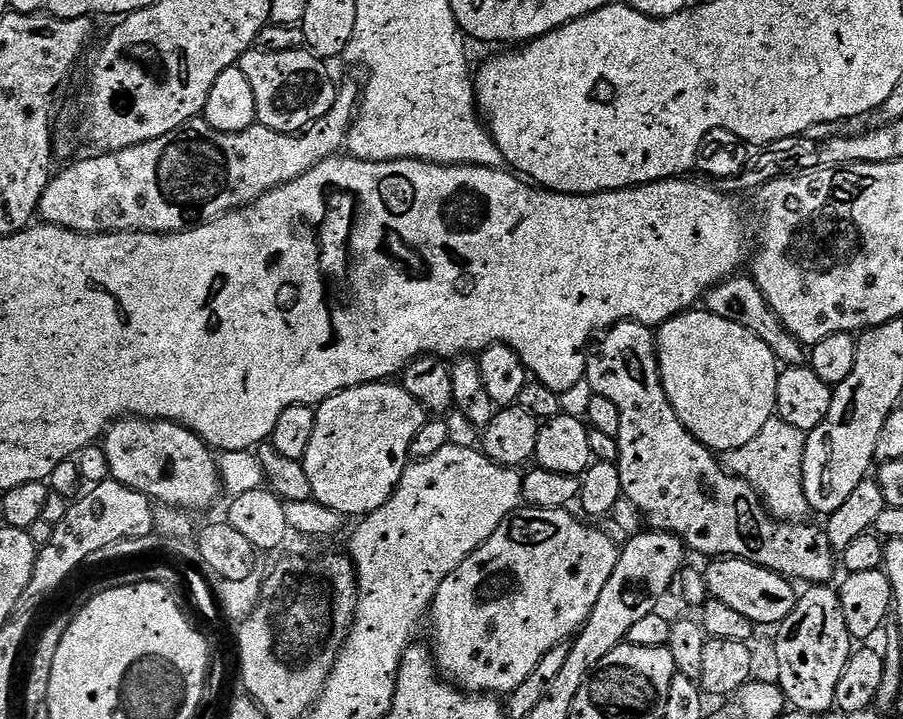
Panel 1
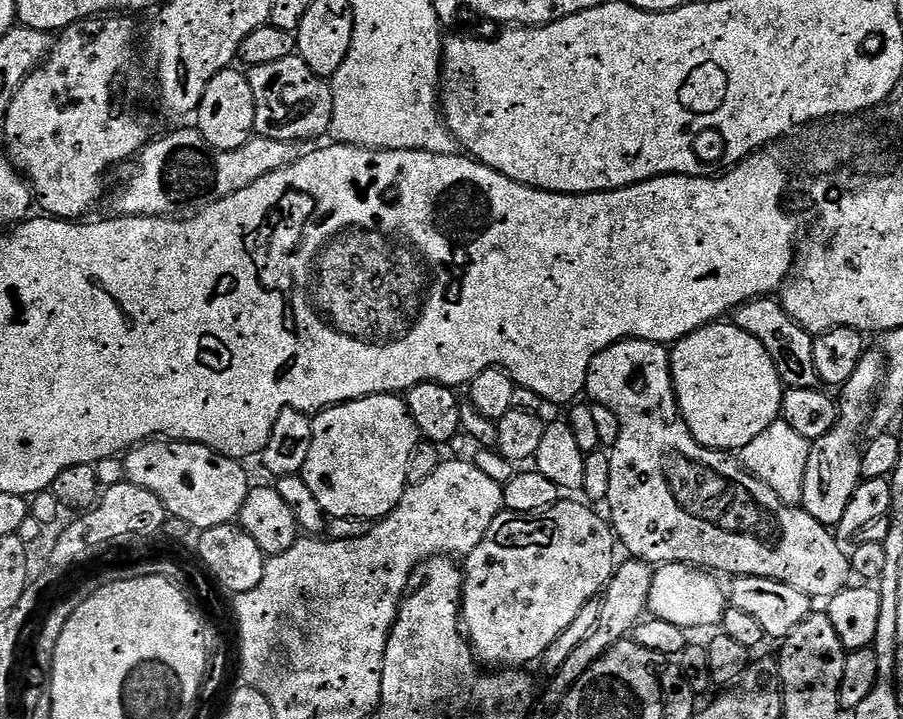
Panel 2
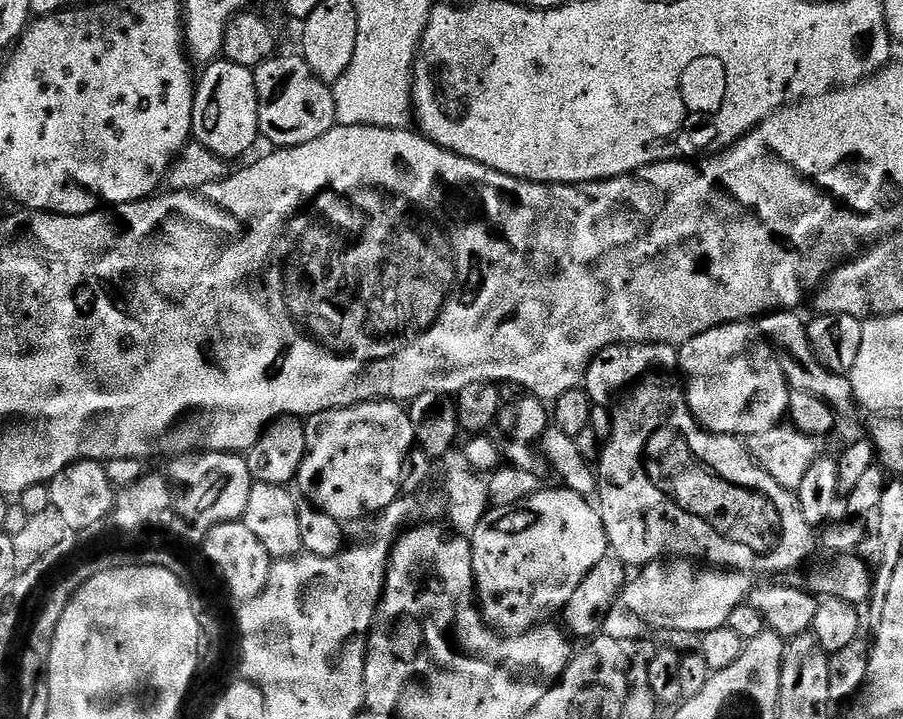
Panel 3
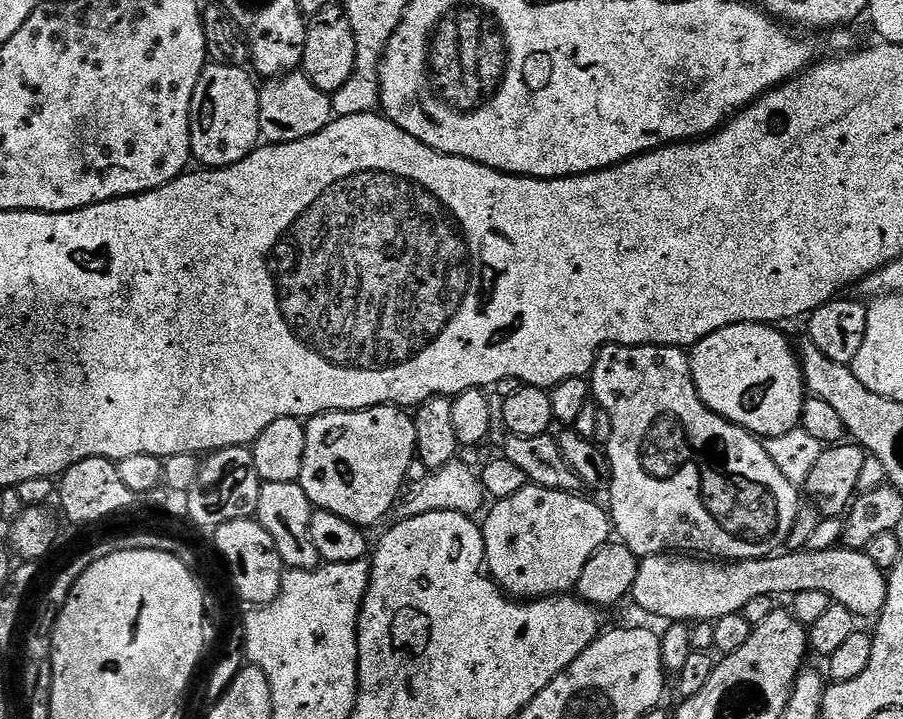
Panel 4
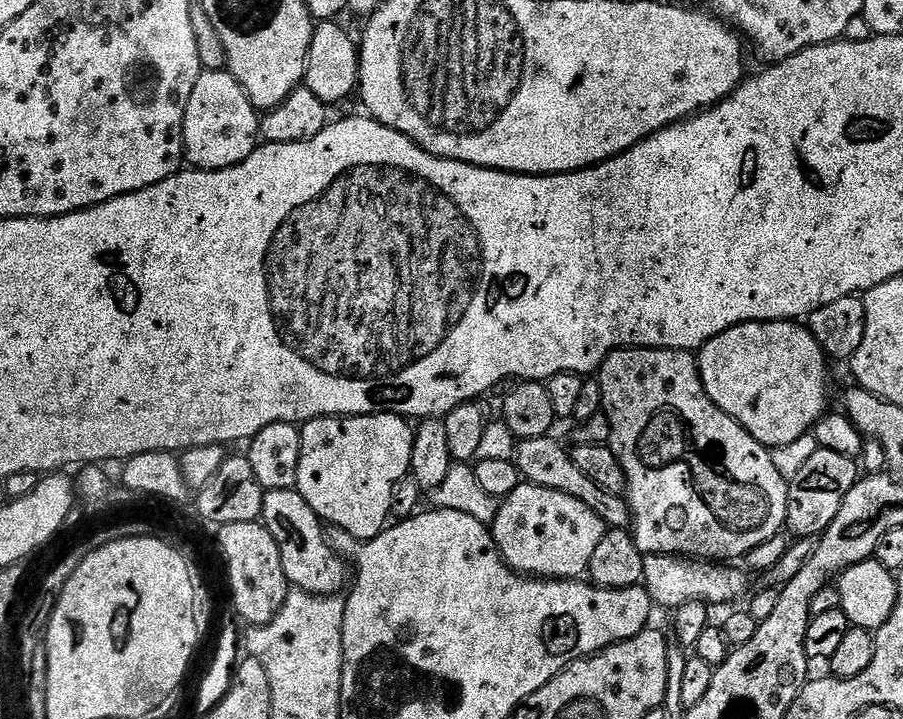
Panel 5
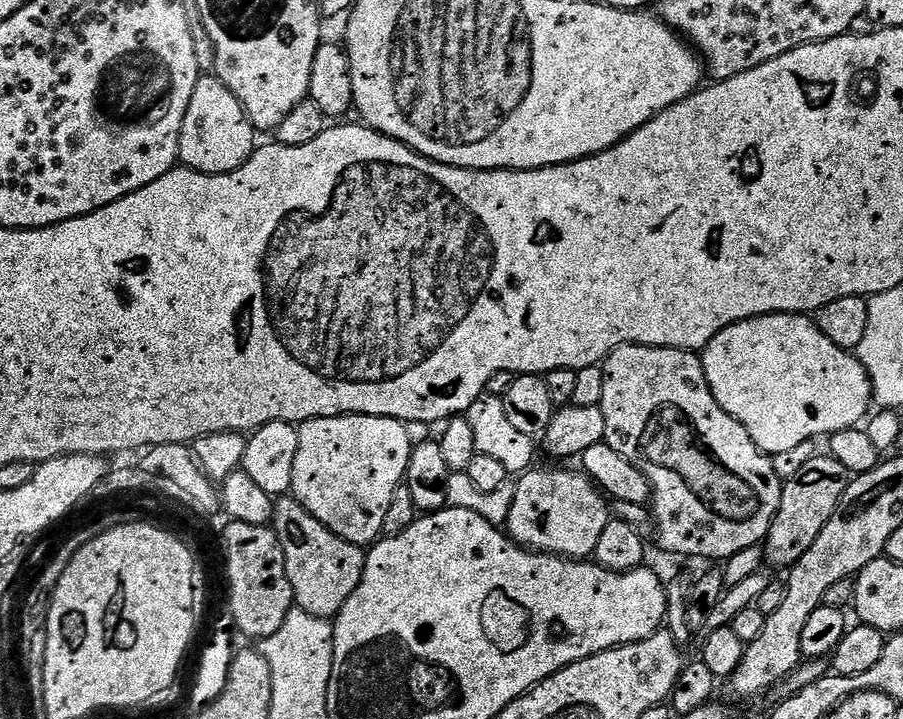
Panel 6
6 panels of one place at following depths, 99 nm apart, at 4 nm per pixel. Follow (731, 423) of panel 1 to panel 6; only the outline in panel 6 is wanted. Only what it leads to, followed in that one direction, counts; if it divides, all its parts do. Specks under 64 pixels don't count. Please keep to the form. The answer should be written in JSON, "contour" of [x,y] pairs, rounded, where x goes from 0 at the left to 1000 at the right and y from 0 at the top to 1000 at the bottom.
{"contour":[[[858,434],[852,439],[836,439],[829,445],[818,445],[816,451],[804,453],[780,483],[777,499],[780,502],[780,524],[795,559],[795,565],[800,565],[800,570],[804,570],[804,576],[808,576],[808,581],[813,581],[824,594],[826,604],[831,604],[831,609],[841,620],[843,629],[854,636],[866,631],[870,626],[879,626],[879,620],[888,620],[888,615],[893,615],[897,609],[906,609],[907,606],[918,609],[926,601],[956,591],[962,577],[961,566],[966,567],[968,562],[963,520],[950,495],[940,485],[924,481],[924,476],[919,476],[919,470],[915,470],[915,465],[910,465],[903,444],[895,437]]]}

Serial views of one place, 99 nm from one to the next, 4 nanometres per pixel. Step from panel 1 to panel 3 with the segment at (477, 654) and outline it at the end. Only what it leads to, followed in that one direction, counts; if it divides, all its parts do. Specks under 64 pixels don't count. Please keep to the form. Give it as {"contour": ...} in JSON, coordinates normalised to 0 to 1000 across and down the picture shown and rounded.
{"contour":[[[623,676],[615,677],[604,677],[599,683],[587,687],[587,693],[583,693],[569,704],[556,704],[555,707],[542,705],[537,711],[536,719],[529,726],[529,732],[522,736],[523,791],[527,800],[525,823],[529,830],[529,839],[537,861],[551,876],[565,882],[583,879],[596,868],[610,864],[612,861],[611,855],[615,851],[616,855],[623,853],[627,837],[631,837],[631,830],[635,829],[636,821],[640,821],[640,815],[645,815],[645,804],[649,804],[649,798],[653,798],[653,793],[658,793],[658,787],[662,787],[662,782],[667,782],[667,776],[674,772],[676,758],[673,755],[673,744],[671,743],[671,732],[669,730],[669,722],[664,719],[661,702],[654,694],[645,691],[638,684],[632,684],[630,679]]]}

